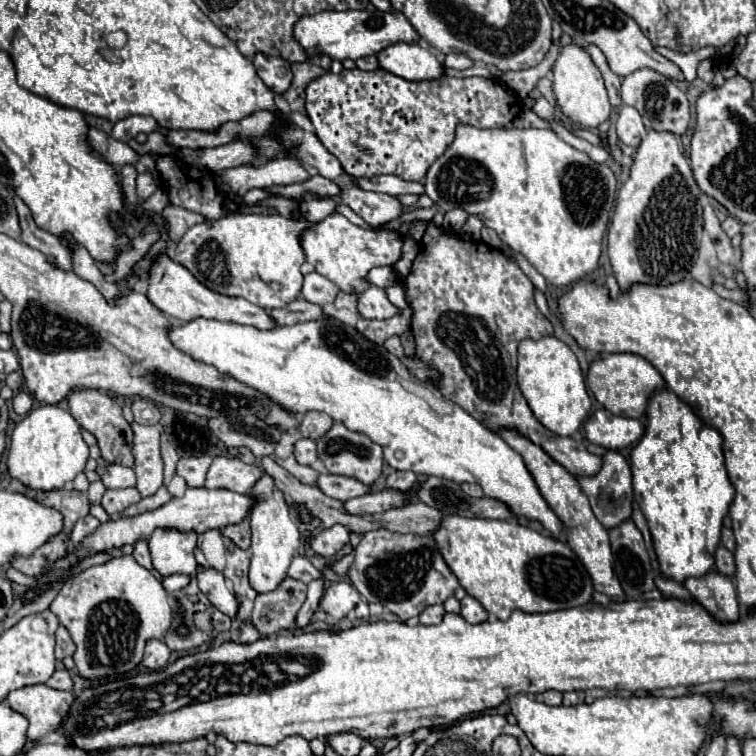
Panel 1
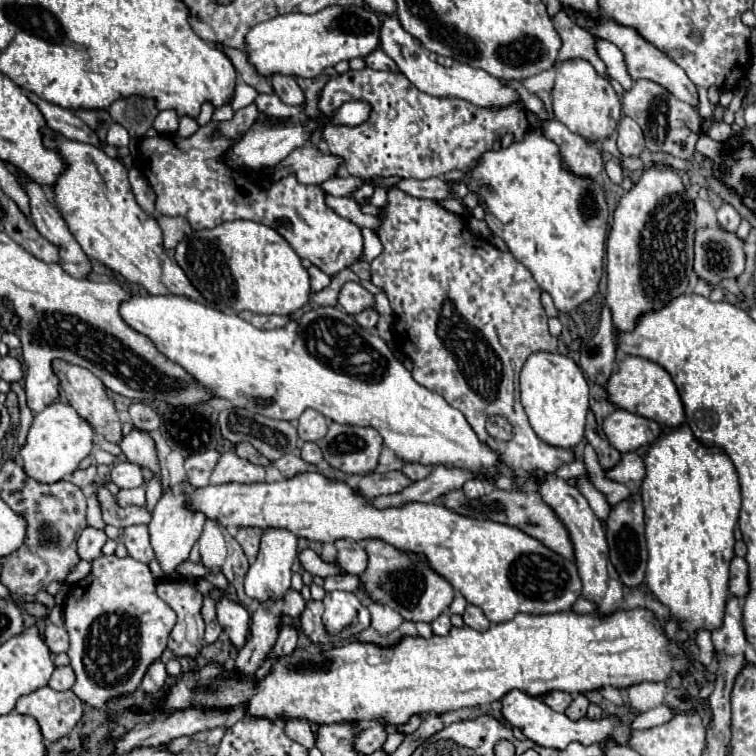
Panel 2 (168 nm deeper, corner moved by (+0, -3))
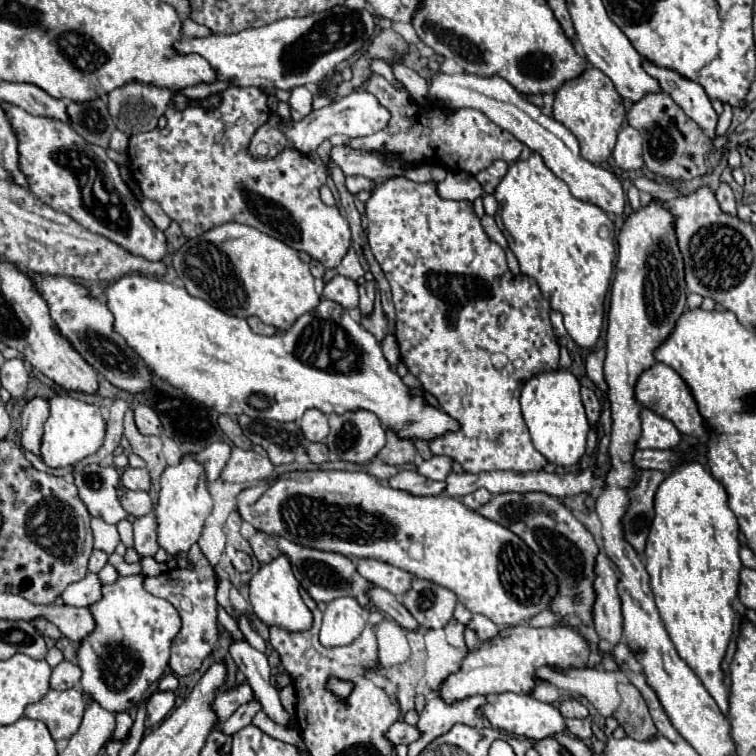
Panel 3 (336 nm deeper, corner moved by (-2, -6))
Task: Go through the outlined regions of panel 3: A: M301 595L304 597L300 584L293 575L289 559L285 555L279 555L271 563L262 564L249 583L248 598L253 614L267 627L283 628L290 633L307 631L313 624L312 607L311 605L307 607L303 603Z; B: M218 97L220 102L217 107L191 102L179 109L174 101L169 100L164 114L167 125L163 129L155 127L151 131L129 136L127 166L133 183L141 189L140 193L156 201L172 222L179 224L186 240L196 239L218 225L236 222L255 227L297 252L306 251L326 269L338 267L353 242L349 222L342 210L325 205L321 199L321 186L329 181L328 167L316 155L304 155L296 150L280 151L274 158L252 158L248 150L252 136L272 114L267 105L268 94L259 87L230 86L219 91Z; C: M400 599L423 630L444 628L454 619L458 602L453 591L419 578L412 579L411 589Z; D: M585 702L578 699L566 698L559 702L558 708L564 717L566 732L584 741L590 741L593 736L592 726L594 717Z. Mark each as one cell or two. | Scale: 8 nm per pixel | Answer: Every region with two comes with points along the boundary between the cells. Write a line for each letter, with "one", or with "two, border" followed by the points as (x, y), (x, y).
A: one
B: one
C: one
D: two, border (590, 715), (585, 718), (564, 718)

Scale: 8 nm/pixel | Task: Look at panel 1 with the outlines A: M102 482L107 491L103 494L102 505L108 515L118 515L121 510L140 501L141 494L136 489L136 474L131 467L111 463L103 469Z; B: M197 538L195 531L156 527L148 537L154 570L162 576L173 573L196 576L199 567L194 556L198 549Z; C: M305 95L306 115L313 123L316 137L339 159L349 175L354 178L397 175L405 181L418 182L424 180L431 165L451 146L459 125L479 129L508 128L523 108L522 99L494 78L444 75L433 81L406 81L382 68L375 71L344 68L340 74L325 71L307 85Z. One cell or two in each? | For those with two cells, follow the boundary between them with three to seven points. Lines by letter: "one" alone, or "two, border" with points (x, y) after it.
A: two, border (135, 487), (121, 488), (107, 488)
B: one
C: one

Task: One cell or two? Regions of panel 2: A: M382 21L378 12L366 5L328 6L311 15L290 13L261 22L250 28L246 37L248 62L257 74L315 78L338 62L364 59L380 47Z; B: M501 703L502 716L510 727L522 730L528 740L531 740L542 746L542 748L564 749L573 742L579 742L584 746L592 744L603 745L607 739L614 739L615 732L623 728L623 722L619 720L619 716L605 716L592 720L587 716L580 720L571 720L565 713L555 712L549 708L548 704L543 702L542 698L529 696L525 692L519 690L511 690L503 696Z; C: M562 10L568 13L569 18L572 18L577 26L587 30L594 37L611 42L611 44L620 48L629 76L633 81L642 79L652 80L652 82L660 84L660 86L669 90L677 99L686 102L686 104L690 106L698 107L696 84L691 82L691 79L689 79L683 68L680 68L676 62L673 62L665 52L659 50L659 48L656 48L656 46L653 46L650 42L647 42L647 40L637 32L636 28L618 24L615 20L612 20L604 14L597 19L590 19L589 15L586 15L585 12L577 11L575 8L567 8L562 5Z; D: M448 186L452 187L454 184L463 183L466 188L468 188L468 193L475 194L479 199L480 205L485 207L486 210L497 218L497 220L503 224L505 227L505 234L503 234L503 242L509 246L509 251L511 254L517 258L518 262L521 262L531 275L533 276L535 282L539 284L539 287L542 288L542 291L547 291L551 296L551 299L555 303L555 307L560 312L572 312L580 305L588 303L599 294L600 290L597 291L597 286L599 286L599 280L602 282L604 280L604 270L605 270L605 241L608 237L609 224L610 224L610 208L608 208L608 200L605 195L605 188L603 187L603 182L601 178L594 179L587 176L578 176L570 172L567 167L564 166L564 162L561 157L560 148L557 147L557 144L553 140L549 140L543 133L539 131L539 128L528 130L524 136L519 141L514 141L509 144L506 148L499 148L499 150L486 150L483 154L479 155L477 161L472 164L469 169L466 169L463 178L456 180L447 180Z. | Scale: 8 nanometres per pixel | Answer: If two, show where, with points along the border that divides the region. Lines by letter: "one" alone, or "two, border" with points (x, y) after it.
A: one
B: one
C: one
D: one

